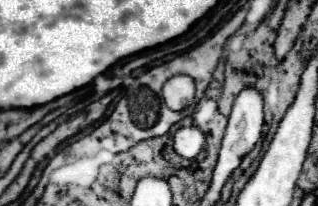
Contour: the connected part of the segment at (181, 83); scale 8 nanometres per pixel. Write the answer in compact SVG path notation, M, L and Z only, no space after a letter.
M175 75L163 85L163 101L173 111L183 111L195 101L195 83L187 75Z

